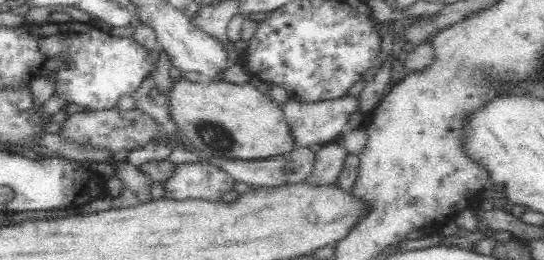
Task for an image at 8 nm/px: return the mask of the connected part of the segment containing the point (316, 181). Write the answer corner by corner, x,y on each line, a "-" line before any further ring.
328,142
321,145
316,153
316,160
309,176
304,179
304,183
311,185
329,185
336,181
348,151
340,142

